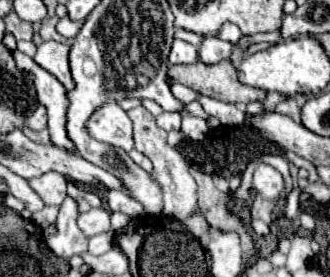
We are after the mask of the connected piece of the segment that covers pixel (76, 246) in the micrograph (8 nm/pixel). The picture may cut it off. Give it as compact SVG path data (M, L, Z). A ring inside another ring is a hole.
M65 198L61 204L59 216L55 220L55 234L49 234L45 238L45 244L51 248L51 252L59 258L69 260L75 254L87 252L87 236L77 226L77 202L73 198Z

